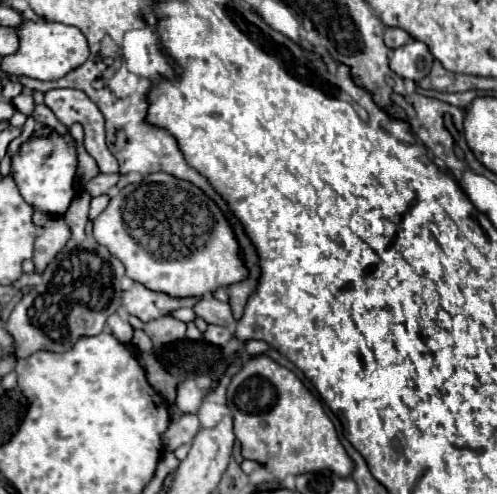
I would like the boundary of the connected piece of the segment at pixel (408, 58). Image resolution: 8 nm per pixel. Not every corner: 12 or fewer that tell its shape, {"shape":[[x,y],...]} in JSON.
{"shape":[[422,41],[392,53],[390,69],[418,83],[434,57]]}

